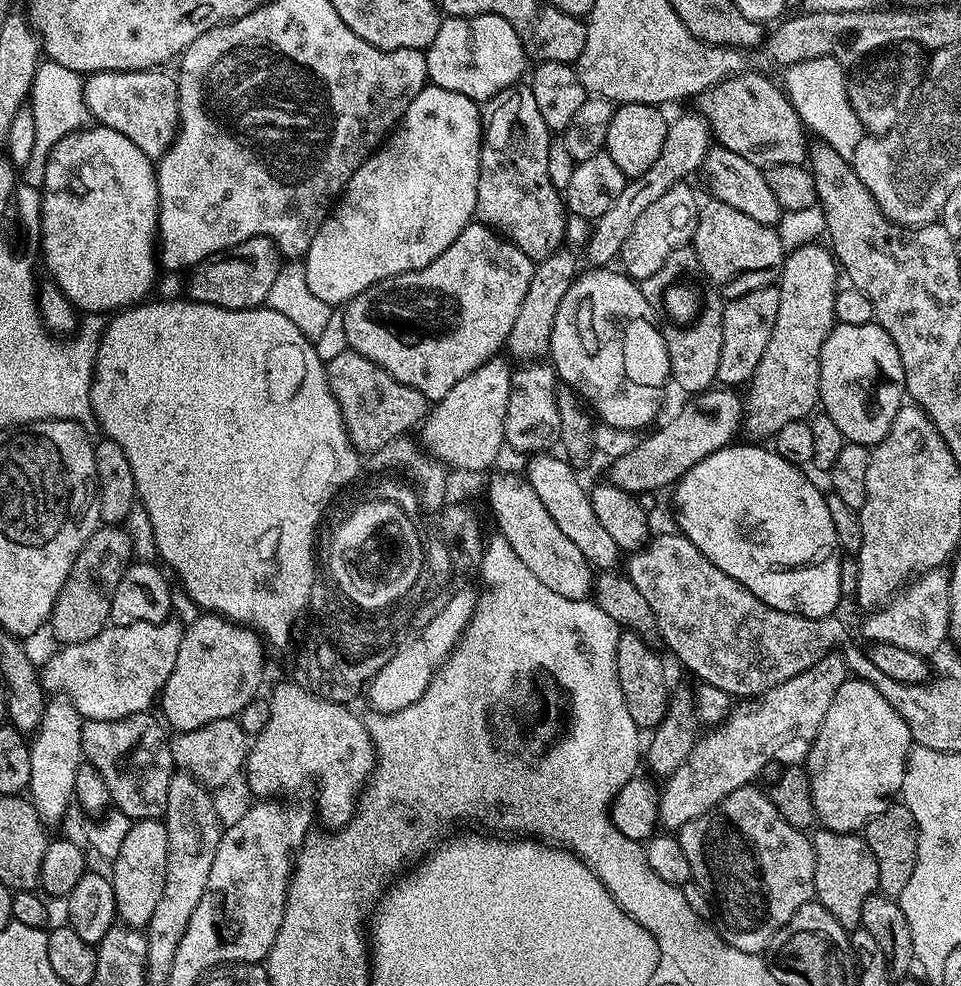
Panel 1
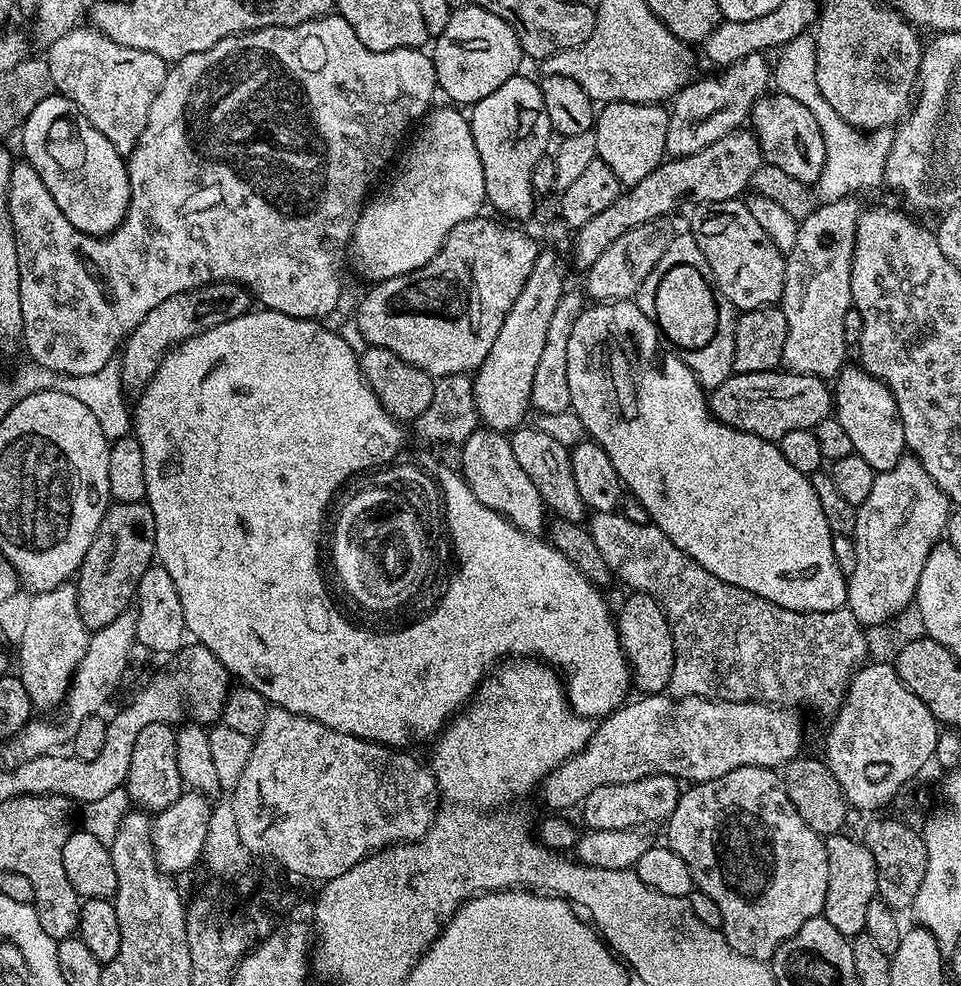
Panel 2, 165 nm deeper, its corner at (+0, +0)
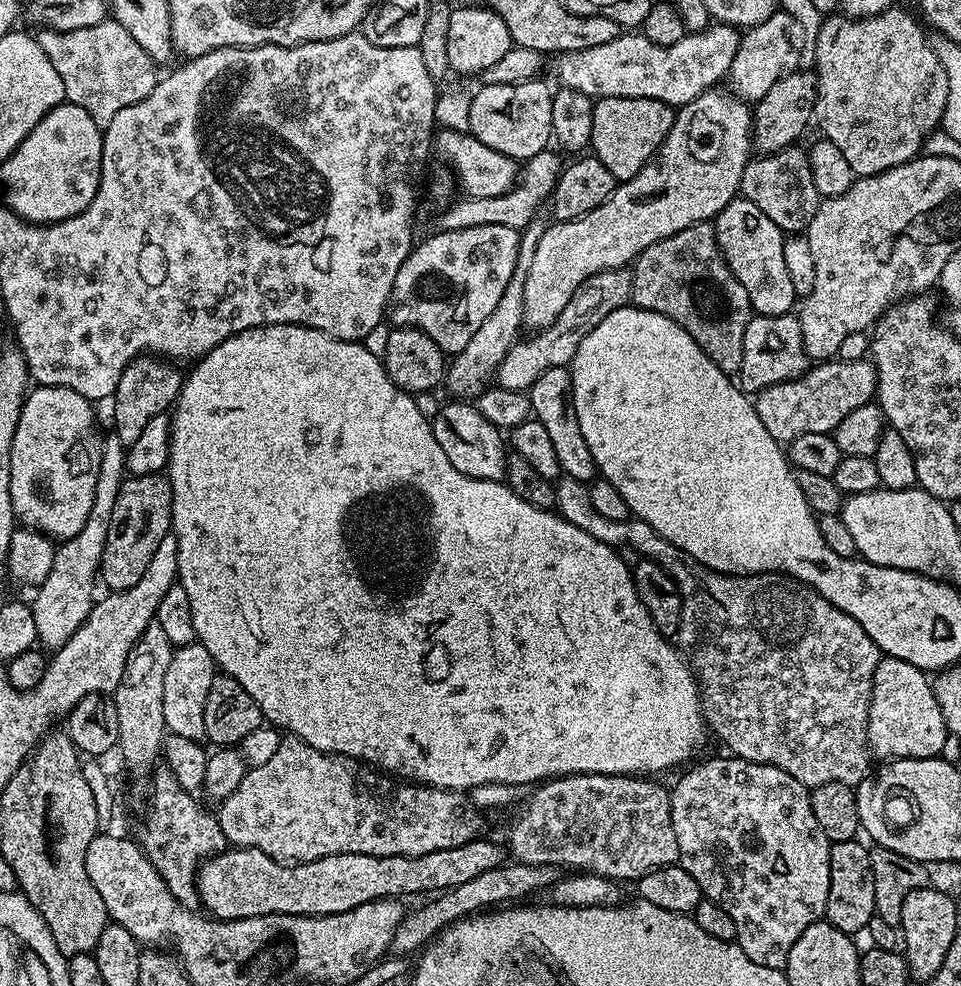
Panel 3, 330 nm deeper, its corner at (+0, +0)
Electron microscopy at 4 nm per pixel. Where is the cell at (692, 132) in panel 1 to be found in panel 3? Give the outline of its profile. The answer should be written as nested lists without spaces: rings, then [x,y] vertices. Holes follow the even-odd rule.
[[[777,10],[770,18],[747,29],[741,35],[740,46],[734,54],[733,64],[726,77],[731,91],[745,102],[755,102],[770,91],[770,86],[786,74],[797,71],[803,53],[803,32],[801,26],[790,14]]]

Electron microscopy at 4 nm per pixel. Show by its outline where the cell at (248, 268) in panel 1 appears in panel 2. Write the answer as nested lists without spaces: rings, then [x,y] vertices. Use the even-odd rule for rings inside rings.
[[[235,282],[203,284],[182,294],[174,294],[174,298],[166,298],[166,302],[158,302],[158,306],[154,306],[154,310],[150,310],[146,318],[138,322],[138,326],[129,333],[128,339],[122,345],[119,362],[125,393],[136,394],[143,390],[158,370],[164,355],[173,346],[206,330],[214,330],[214,326],[222,326],[222,322],[230,318],[238,318],[243,312],[249,311],[253,304],[252,293],[245,285]]]

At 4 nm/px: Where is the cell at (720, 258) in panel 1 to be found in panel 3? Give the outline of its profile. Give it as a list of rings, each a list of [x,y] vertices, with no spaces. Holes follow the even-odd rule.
[[[737,198],[728,203],[716,215],[716,245],[720,254],[730,266],[734,278],[746,286],[746,294],[752,303],[753,313],[762,316],[781,316],[792,312],[797,307],[798,297],[794,290],[794,282],[790,282],[790,274],[786,271],[786,258],[782,255],[785,233],[781,232],[754,202]]]

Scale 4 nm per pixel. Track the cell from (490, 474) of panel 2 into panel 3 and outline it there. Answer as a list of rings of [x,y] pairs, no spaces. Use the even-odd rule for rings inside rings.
[[[452,402],[456,404],[444,404],[436,412],[436,417],[431,417],[430,423],[434,438],[438,438],[438,446],[450,458],[450,466],[469,478],[479,480],[504,480],[504,471],[510,452],[506,447],[506,440],[502,437],[501,429],[495,428],[477,410],[472,402]]]

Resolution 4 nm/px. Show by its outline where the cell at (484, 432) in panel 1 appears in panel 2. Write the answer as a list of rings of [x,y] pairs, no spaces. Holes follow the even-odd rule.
[[[541,250],[530,278],[526,278],[526,286],[522,286],[522,294],[518,294],[514,306],[510,306],[510,314],[506,314],[506,322],[502,322],[502,330],[498,330],[498,338],[494,338],[490,354],[486,354],[474,376],[472,393],[476,399],[476,415],[482,421],[483,427],[508,434],[525,423],[524,415],[530,412],[534,370],[538,370],[538,358],[542,358],[542,350],[546,347],[550,318],[554,318],[554,310],[565,291],[563,258],[556,250]]]

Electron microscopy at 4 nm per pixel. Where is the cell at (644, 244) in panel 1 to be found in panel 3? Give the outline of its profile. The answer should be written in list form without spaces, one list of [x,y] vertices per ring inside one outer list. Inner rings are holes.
[[[627,267],[611,268],[605,272],[586,278],[578,286],[574,298],[566,302],[566,310],[558,314],[558,318],[549,328],[541,328],[535,333],[533,340],[517,339],[506,358],[496,370],[495,379],[499,387],[515,392],[527,392],[534,382],[538,382],[541,374],[551,368],[563,368],[571,365],[574,354],[578,354],[578,346],[582,346],[582,338],[606,318],[606,314],[614,314],[614,310],[625,307],[632,299],[632,272]]]

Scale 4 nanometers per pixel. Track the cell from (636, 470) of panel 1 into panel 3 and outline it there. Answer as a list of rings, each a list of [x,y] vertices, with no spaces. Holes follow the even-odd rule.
[[[833,358],[809,367],[799,380],[787,380],[755,393],[754,403],[762,426],[774,439],[787,442],[802,434],[831,434],[858,406],[873,403],[876,394],[876,367],[871,359],[842,360]]]

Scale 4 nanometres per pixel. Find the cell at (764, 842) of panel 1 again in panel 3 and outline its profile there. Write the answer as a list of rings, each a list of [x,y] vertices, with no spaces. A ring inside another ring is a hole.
[[[731,754],[723,755],[716,756],[713,760],[704,760],[701,764],[693,763],[687,769],[689,772],[676,785],[671,785],[674,838],[678,838],[678,854],[680,855],[678,863],[694,878],[694,882],[698,882],[703,899],[713,900],[718,906],[722,906],[722,910],[726,910],[726,914],[730,914],[736,931],[735,943],[739,944],[746,958],[750,958],[750,962],[758,962],[758,966],[784,970],[788,967],[790,950],[794,950],[794,942],[802,938],[802,930],[806,930],[811,924],[819,924],[825,919],[826,902],[830,894],[832,844],[826,838],[826,834],[822,834],[822,826],[818,826],[818,818],[814,818],[810,789],[802,782],[798,782],[798,778],[786,774],[786,770],[778,770],[778,766],[741,760],[740,757]]]

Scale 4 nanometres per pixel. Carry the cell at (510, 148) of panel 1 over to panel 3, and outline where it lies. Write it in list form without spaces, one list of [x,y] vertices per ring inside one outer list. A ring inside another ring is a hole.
[[[537,78],[517,84],[484,84],[480,86],[480,89],[471,97],[468,132],[474,138],[478,138],[478,142],[482,142],[482,146],[490,146],[490,150],[498,150],[498,154],[506,154],[517,162],[527,162],[530,158],[534,158],[534,154],[545,151],[553,139],[553,89],[547,88],[542,81],[543,79]]]

